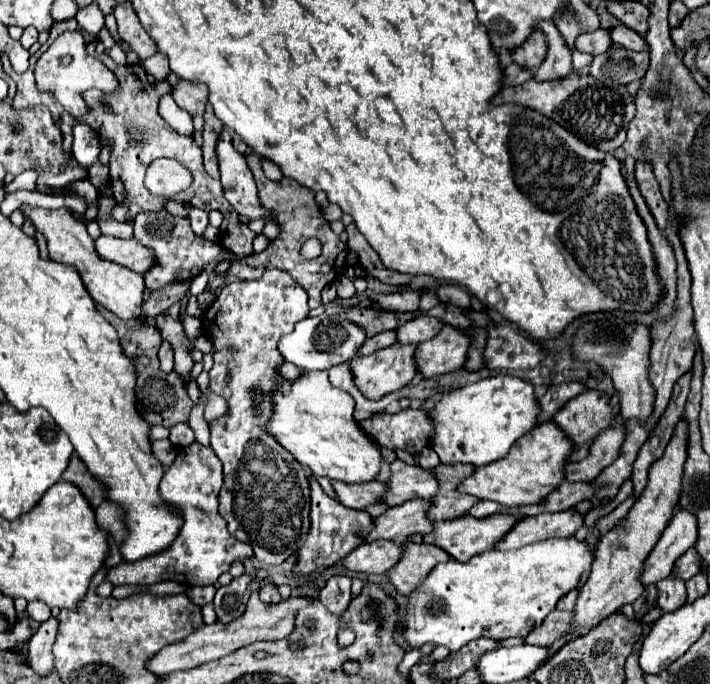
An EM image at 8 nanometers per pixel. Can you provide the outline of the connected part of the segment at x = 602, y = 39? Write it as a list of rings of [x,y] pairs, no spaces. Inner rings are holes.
[[[598,28],[596,32],[580,34],[580,36],[576,38],[574,48],[576,48],[578,52],[586,52],[586,54],[596,56],[596,54],[606,52],[610,44],[612,44],[612,42],[610,42],[610,34],[608,34],[604,28]]]

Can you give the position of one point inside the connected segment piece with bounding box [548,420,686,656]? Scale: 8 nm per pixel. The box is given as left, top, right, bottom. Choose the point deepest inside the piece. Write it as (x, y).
(613, 582)

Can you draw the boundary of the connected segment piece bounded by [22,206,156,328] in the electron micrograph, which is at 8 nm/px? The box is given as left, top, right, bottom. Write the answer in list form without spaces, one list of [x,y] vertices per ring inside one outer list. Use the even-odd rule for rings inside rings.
[[[22,208],[26,218],[30,218],[36,226],[38,232],[42,232],[48,240],[48,250],[50,250],[50,260],[60,262],[60,264],[72,264],[78,268],[82,282],[86,284],[88,294],[92,296],[94,302],[102,304],[110,312],[114,312],[122,320],[140,320],[142,324],[148,324],[156,328],[156,320],[142,312],[142,292],[146,288],[144,276],[138,272],[132,272],[124,266],[118,266],[114,262],[102,260],[98,252],[94,250],[94,240],[88,236],[86,226],[76,222],[76,218],[70,218],[68,208],[60,210],[42,210],[42,208]]]

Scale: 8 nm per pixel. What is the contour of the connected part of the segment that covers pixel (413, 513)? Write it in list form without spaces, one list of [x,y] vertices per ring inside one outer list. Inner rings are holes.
[[[406,500],[400,506],[388,508],[384,514],[374,518],[374,528],[368,532],[364,542],[390,540],[402,544],[412,534],[428,534],[432,522],[426,518],[428,500]]]

